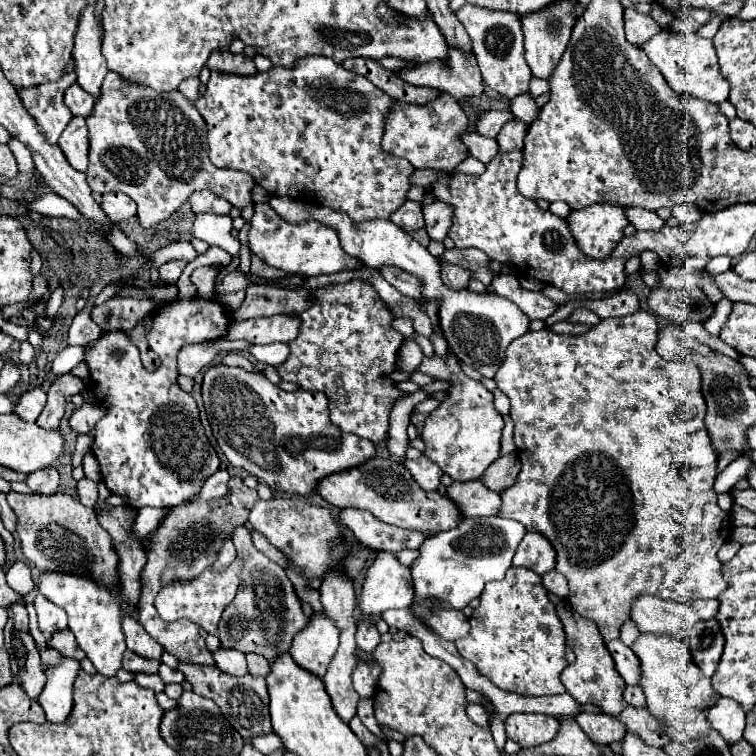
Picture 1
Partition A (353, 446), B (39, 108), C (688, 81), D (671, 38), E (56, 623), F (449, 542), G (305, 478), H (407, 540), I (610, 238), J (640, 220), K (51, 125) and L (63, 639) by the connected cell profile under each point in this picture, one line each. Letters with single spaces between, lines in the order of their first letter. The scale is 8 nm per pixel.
A G
B K
C D
E
F
H
I
J
L

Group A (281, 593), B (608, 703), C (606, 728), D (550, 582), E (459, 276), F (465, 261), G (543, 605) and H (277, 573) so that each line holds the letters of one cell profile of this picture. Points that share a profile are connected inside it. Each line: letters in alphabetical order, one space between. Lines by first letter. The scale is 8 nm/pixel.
A H
B
C
D
E
F
G

